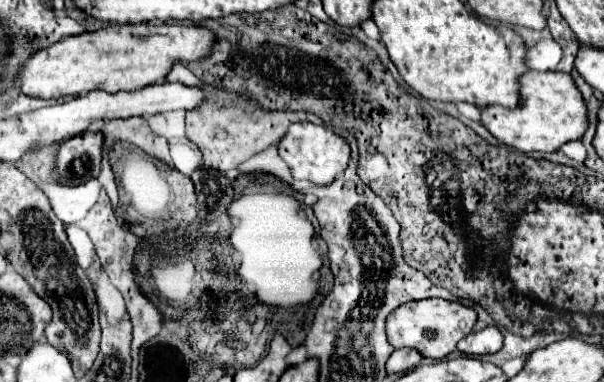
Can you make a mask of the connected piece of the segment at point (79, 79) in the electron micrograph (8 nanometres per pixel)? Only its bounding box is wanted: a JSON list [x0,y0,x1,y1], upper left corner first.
[17,22,211,98]

